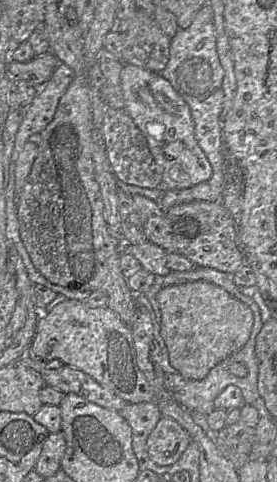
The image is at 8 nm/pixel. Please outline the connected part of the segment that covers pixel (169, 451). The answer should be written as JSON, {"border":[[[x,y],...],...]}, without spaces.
{"border":[[[162,416],[147,438],[150,459],[159,466],[174,464],[191,442],[190,434],[174,419]]]}

